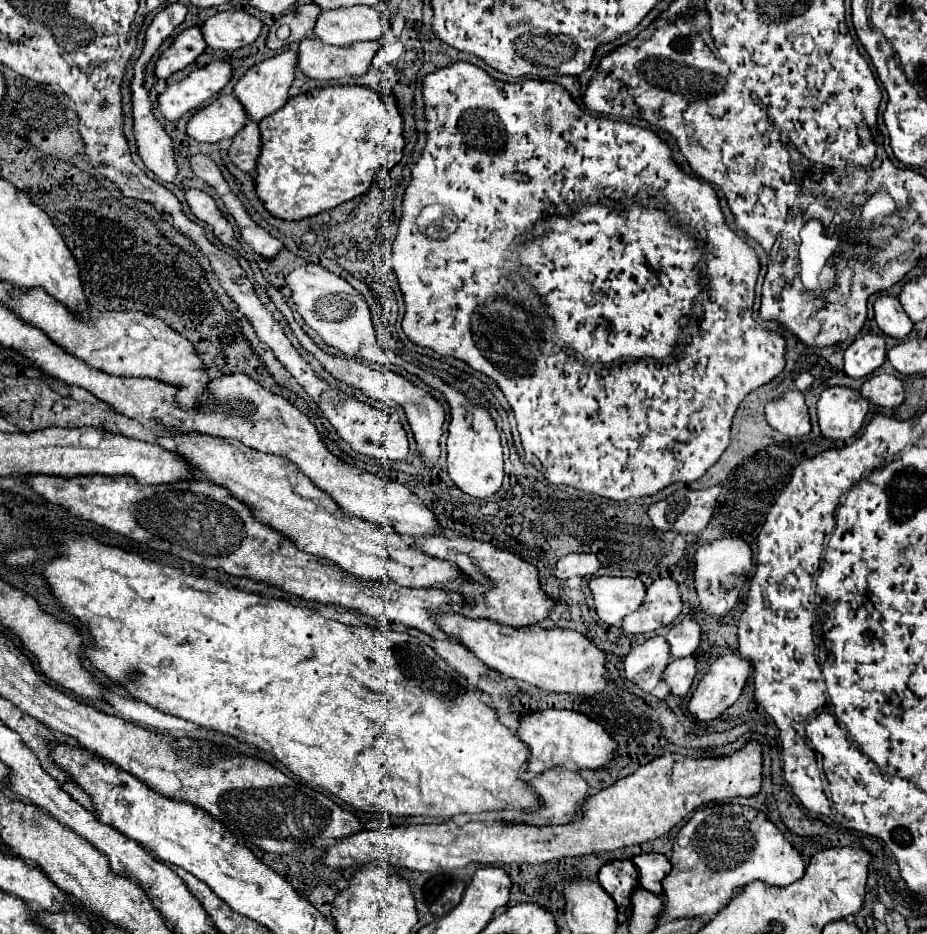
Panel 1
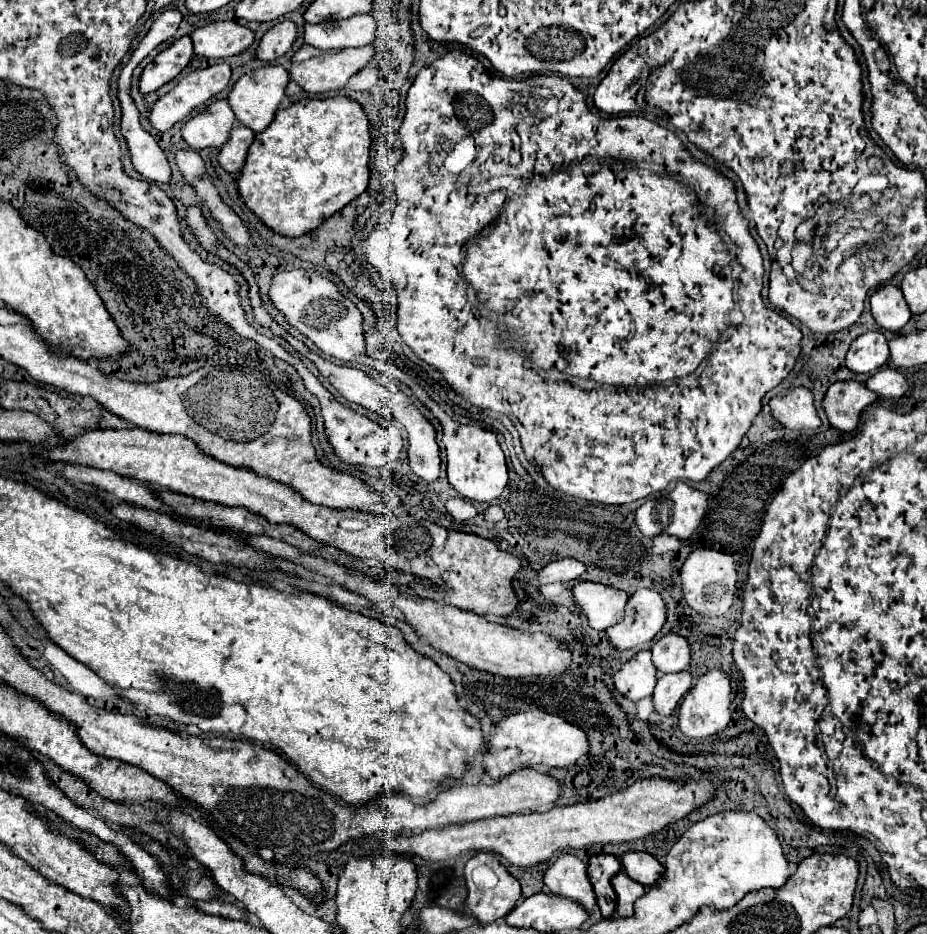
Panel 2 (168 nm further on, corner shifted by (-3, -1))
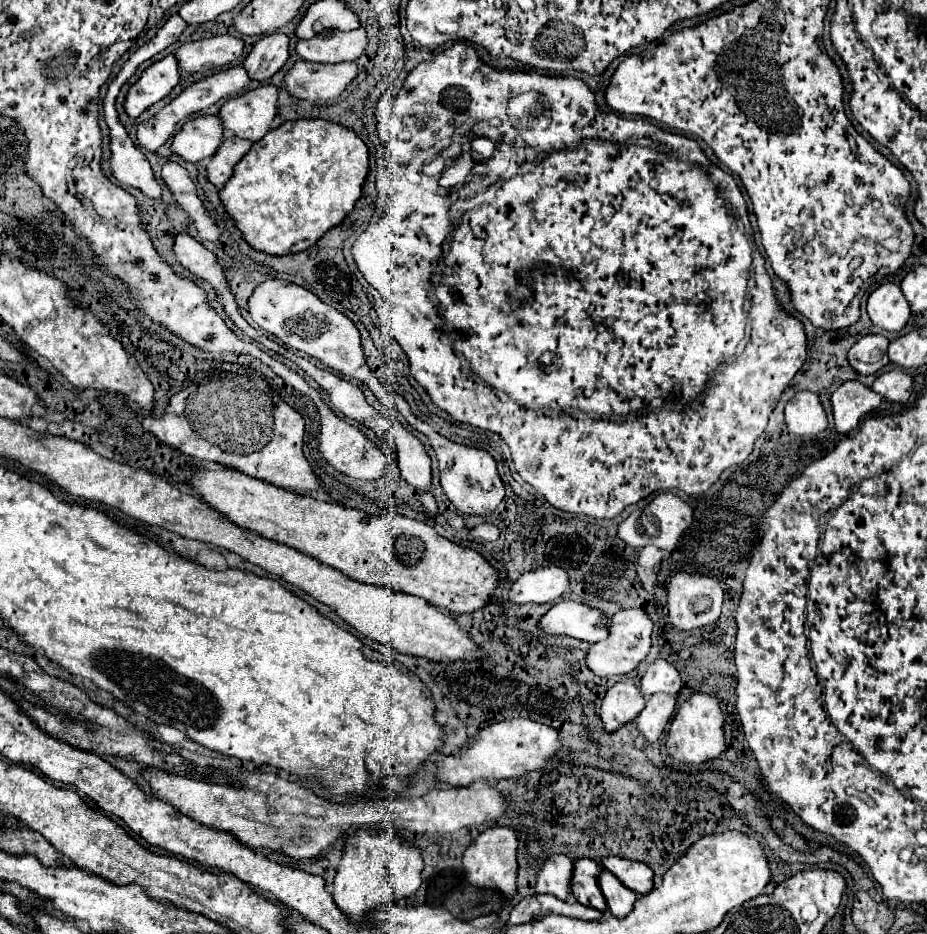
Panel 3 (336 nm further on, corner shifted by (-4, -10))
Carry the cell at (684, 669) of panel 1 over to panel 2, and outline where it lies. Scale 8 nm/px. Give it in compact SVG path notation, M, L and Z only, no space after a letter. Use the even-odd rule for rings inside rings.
M688 671L680 673L668 673L658 677L656 689L654 689L654 707L660 715L670 715L682 697L690 691L692 687L692 675Z

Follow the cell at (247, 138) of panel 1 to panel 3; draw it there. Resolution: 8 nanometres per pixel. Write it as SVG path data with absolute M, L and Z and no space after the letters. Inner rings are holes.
M231 136L227 140L221 142L221 146L217 148L217 152L213 154L213 158L207 164L207 180L215 186L215 188L223 188L225 182L231 178L235 164L251 150L251 140L243 140L237 136Z

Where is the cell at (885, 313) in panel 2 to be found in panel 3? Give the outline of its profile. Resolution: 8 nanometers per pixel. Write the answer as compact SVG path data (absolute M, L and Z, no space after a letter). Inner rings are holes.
M885 282L869 294L867 314L875 326L889 332L899 332L905 328L911 316L911 308L901 288L893 282Z

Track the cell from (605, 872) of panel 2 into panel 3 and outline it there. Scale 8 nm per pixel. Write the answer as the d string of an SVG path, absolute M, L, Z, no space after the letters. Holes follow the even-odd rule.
M591 858L575 860L571 886L573 886L573 896L577 902L581 902L583 906L591 906L591 908L605 912L607 904L605 904L605 898L597 886L599 872L601 872L601 866L597 862L593 862Z

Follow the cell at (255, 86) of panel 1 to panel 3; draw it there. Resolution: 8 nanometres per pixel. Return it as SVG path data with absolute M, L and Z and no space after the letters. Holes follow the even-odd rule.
M269 84L227 100L219 110L223 128L229 128L235 136L251 142L261 140L269 132L275 114L277 88Z

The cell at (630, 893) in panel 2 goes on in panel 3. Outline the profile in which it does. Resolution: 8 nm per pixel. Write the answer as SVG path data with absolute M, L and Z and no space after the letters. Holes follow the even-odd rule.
M603 870L599 874L599 878L597 878L597 884L601 888L601 894L603 894L605 902L607 902L607 910L613 916L621 918L627 912L631 912L631 908L633 908L633 904L637 900L637 894L635 892L629 892L611 872L605 872Z

